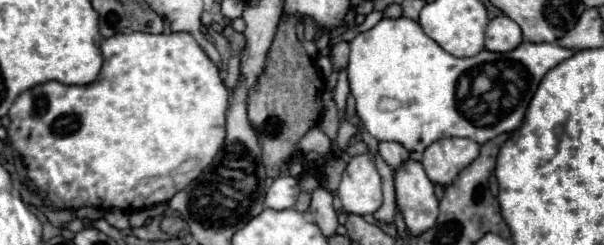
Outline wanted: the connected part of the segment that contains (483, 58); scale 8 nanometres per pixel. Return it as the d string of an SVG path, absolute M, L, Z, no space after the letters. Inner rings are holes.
M398 17L382 19L376 27L366 33L358 33L350 41L348 81L356 99L356 113L368 133L378 141L398 141L408 151L424 151L426 145L438 141L438 137L468 137L482 145L502 133L514 131L522 123L526 105L542 77L572 55L572 49L564 49L558 43L524 41L518 49L508 53L492 53L484 49L474 57L460 59L446 53L436 41L432 41L416 21ZM482 75L488 79L488 87L478 89L476 93L476 83Z

